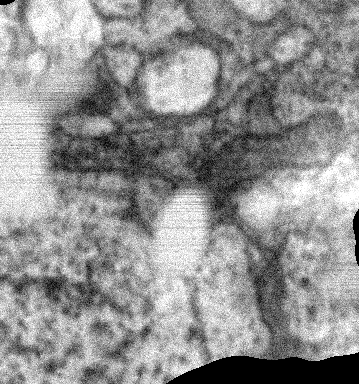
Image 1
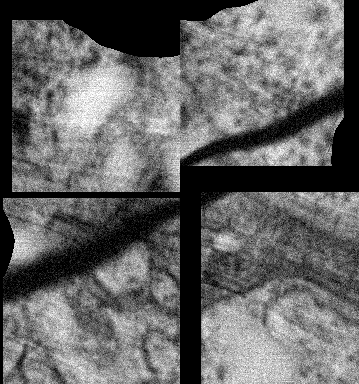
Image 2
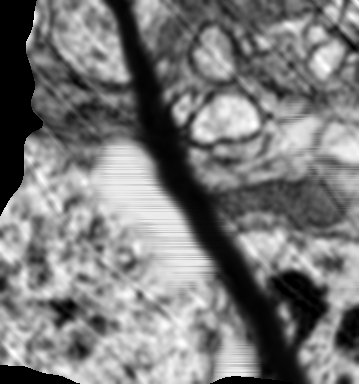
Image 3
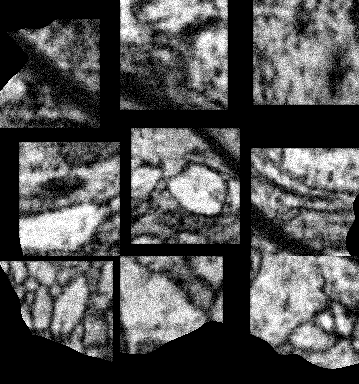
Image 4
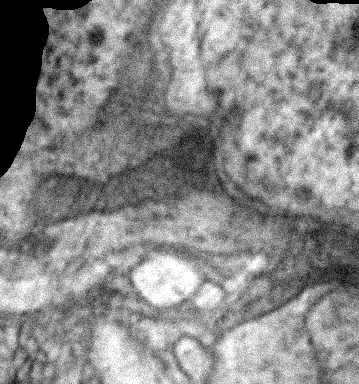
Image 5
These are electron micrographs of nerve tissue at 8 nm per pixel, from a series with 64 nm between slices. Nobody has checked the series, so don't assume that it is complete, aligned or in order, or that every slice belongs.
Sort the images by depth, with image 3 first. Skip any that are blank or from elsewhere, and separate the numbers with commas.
3, 4, 5, 2, 1

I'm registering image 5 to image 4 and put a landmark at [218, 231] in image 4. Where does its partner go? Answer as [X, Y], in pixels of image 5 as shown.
[169, 323]

